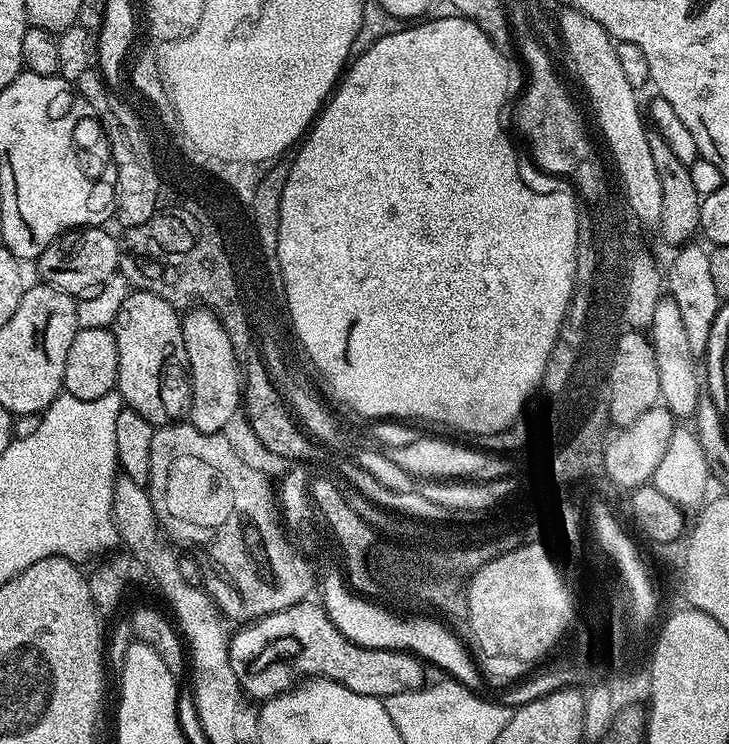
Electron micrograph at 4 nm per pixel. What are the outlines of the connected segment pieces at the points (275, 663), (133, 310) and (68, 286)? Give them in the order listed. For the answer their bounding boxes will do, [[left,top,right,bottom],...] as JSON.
[[229,602,421,702],[114,290,192,426],[34,226,120,298]]

